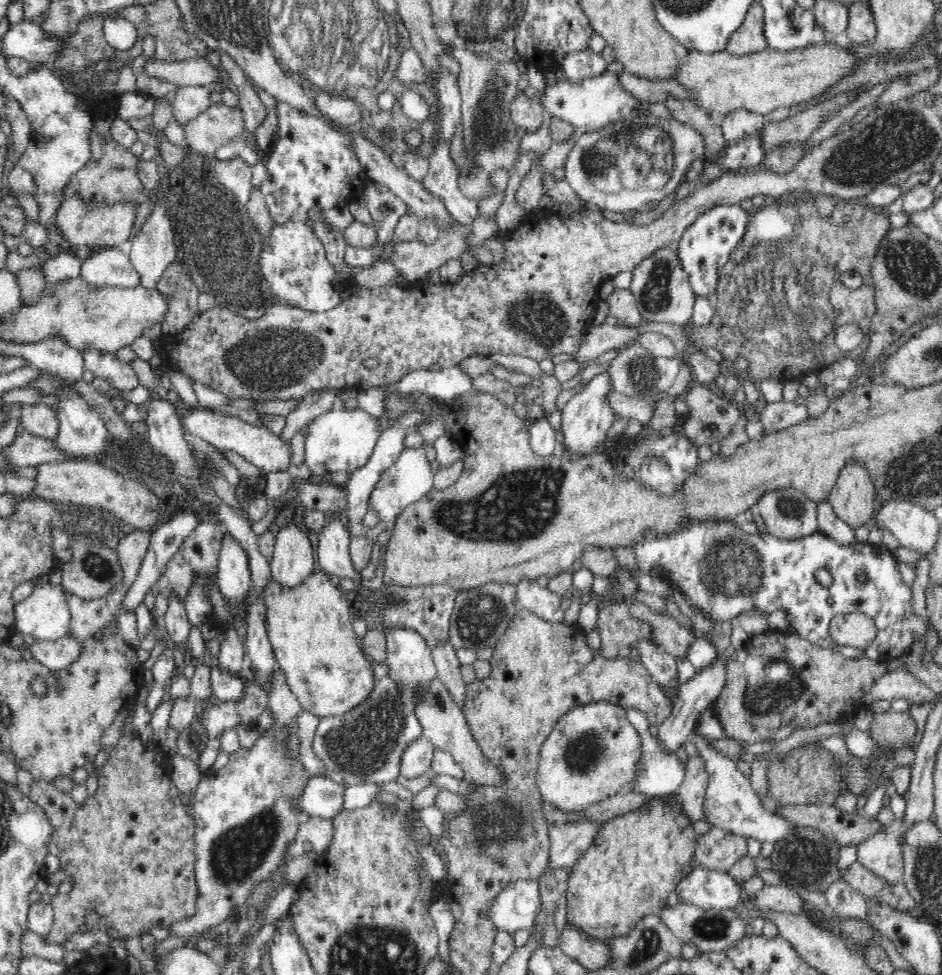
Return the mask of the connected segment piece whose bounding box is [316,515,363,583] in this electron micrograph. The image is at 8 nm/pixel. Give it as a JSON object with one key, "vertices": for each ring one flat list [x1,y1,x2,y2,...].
{"vertices":[[338,515,333,516,328,524,324,524,318,536,316,558,322,571,335,580,350,578,354,582,363,579,360,572,356,572,350,558,350,536,347,528,342,525]]}

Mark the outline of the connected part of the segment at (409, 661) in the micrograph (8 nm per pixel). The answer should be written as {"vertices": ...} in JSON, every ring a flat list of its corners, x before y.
{"vertices":[[384,625,387,642,388,674,374,683,368,700,342,716,319,720,312,744,314,754,330,772,338,774,350,785,394,782,400,772,404,748,420,738,422,725,414,708,424,690,437,677,431,648,423,636,411,628]]}

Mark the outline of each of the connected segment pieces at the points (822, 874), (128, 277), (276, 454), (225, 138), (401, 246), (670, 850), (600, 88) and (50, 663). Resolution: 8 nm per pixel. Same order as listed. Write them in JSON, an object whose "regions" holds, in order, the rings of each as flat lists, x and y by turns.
{"regions":[[[800,805,800,806,779,806,776,809,778,815,782,815,784,819,790,823,796,824,794,832,780,838,774,843,774,850,771,854,772,872,776,873,784,885,793,887,794,889,804,891,820,891,825,893,831,883,834,883,837,878,841,878,838,870,838,853,841,846,859,845,863,840,878,834,885,830,885,826,878,821,877,818,864,818,858,813,841,812,838,807,833,805]],[[101,247,82,262,80,277,88,287,115,287,132,289,140,285,140,273,136,271,130,255,119,247]],[[194,407,193,410,183,408,182,427,184,431,212,444,220,451,238,453,266,474,286,472,291,465,290,443,286,443,280,434,266,427,253,426,232,416,223,416,200,407]],[[224,102,212,103,183,127,187,148,201,158,245,134,244,111,241,107,230,107]],[[460,223,450,224,448,231,442,232,434,242,397,240,393,248,392,264,401,270,405,280,421,282,430,270,438,270,446,260,459,260,467,245,467,232]],[[653,797,653,801,641,809,606,821,594,837,592,846,570,868,566,922,589,938,608,944,620,936,628,936,635,924,645,917,658,916,666,907,669,894,684,878,693,857,697,840,690,820,686,813,664,803,662,797]],[[612,72,592,76,586,80,558,82,556,86,548,86,542,102,544,104,541,106,546,110,547,118,558,117,583,133,600,130,620,119,632,118,640,111,639,99,626,89,624,90,618,77,616,78]],[[66,634,58,640,37,640,29,648,37,662,44,664,50,671,56,672,68,667,79,657,83,644]]]}

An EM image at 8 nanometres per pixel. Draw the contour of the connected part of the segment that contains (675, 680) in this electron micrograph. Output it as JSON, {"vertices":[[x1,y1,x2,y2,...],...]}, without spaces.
{"vertices":[[648,641,637,644,641,663,661,688,679,690,680,682,675,658,662,645]]}

